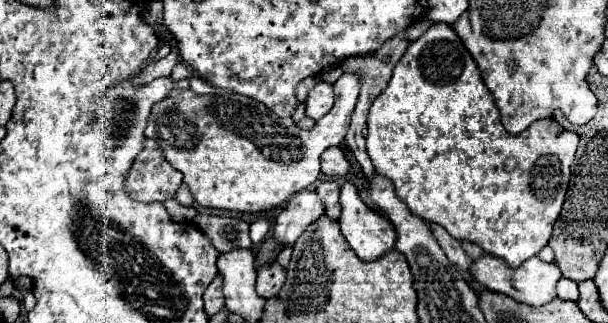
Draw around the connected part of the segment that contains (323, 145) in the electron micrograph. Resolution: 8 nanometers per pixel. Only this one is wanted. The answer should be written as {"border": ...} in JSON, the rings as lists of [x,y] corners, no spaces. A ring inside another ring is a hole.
{"border":[[[341,75],[333,85],[335,105],[323,115],[311,131],[303,131],[295,125],[291,117],[273,117],[265,105],[259,101],[237,95],[237,93],[219,93],[219,95],[197,95],[191,89],[179,91],[179,97],[173,101],[173,93],[163,101],[155,103],[145,127],[145,135],[159,143],[167,161],[183,173],[183,183],[189,185],[195,201],[201,207],[239,211],[239,213],[259,213],[275,207],[283,207],[285,201],[313,185],[319,175],[319,159],[327,147],[339,145],[345,139],[349,121],[359,97],[361,79],[357,75]]]}

